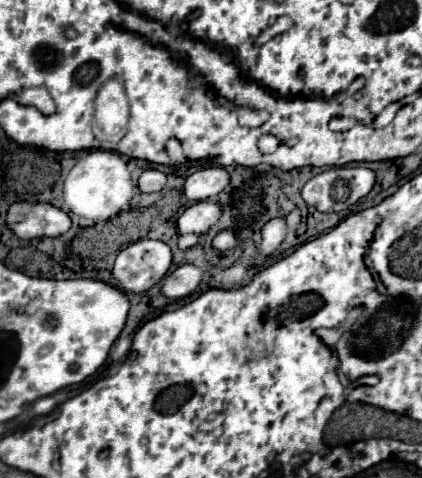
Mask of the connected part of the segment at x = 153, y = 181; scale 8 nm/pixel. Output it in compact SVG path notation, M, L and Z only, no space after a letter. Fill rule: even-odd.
M144 170L138 178L138 188L140 192L158 192L166 184L166 176L158 170Z

